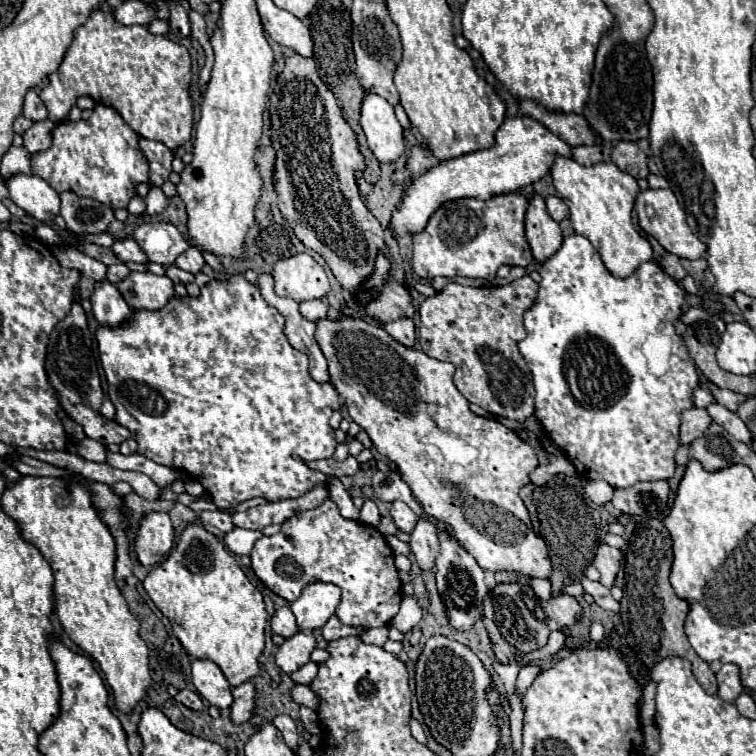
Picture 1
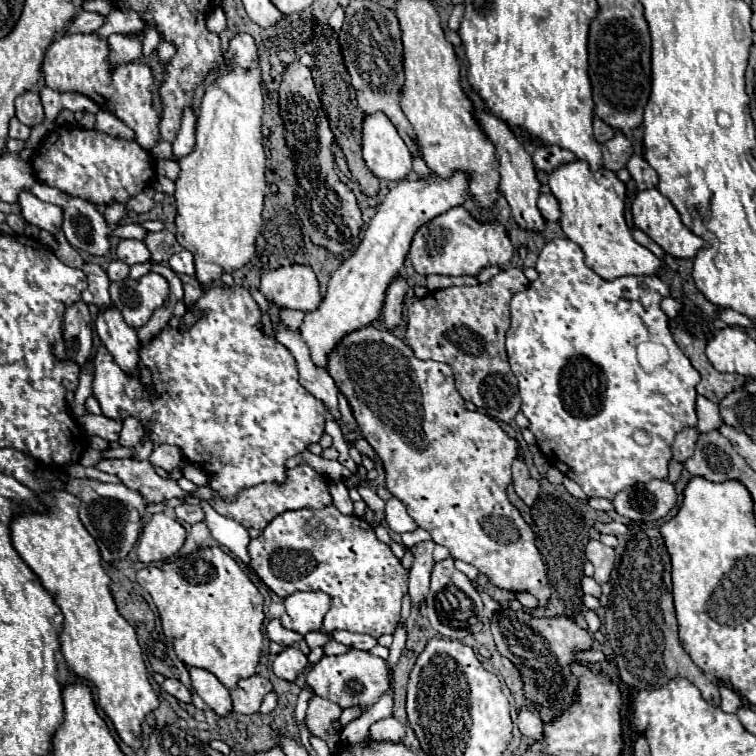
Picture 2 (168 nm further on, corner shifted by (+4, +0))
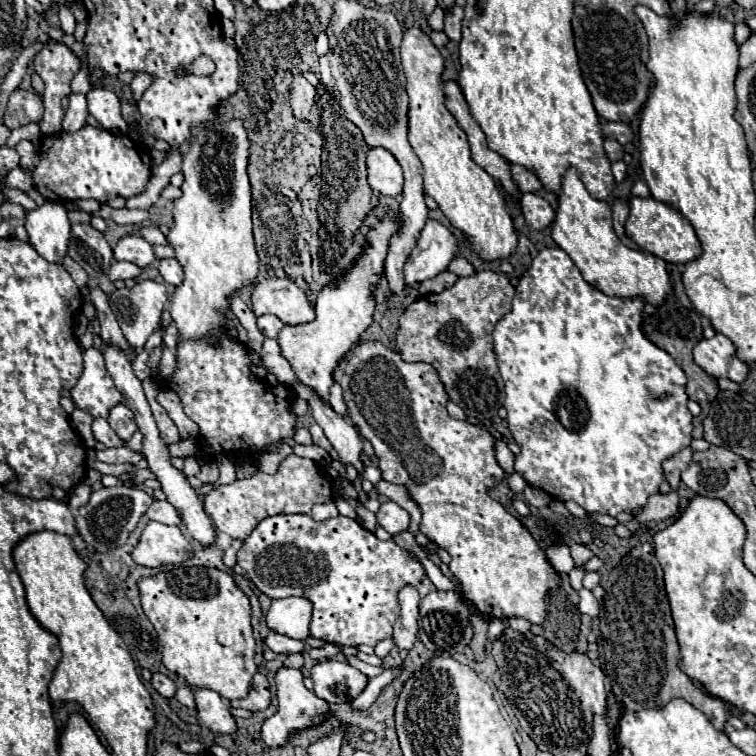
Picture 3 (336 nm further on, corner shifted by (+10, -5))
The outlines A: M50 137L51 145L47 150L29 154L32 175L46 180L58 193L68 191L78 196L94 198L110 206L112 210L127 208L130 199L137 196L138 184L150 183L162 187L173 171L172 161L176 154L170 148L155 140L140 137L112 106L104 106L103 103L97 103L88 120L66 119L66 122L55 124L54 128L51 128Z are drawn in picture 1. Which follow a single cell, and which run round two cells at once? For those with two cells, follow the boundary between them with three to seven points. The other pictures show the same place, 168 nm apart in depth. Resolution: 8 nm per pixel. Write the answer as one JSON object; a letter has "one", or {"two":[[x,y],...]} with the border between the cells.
{"A":{"two":[[141,137],[138,143],[139,148],[149,163],[149,182]]}}

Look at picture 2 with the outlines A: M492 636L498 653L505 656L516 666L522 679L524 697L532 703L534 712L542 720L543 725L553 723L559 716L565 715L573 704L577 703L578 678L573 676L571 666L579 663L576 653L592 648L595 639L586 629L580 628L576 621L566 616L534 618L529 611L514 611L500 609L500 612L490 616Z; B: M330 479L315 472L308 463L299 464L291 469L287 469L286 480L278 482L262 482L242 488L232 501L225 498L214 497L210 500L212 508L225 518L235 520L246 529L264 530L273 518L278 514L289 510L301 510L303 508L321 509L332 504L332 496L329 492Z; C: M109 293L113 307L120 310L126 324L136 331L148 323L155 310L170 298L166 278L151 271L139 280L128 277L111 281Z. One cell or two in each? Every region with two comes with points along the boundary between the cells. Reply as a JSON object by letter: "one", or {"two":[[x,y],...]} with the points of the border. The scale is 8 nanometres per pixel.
{"A":"one","B":"one","C":"one"}

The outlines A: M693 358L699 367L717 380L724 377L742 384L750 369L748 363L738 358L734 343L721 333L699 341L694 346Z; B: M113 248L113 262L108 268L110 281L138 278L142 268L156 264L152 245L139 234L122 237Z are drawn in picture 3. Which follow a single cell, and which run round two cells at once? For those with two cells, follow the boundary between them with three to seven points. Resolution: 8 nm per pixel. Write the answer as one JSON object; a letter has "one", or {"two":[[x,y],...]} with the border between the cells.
{"A":"one","B":{"two":[[113,260],[129,260],[141,268]]}}

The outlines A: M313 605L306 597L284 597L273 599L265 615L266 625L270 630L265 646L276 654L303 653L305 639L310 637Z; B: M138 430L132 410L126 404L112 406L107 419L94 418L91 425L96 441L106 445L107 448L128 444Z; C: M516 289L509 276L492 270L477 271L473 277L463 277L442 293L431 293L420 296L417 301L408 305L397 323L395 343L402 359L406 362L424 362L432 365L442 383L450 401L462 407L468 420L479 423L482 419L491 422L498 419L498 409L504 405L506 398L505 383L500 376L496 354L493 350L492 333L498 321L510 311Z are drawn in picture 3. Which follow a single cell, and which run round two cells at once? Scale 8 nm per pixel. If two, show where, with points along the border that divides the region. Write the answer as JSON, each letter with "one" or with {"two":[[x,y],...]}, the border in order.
{"A":{"two":[[270,631],[275,630],[304,642]]},"B":{"two":[[107,419],[109,426],[125,443]]},"C":"one"}

